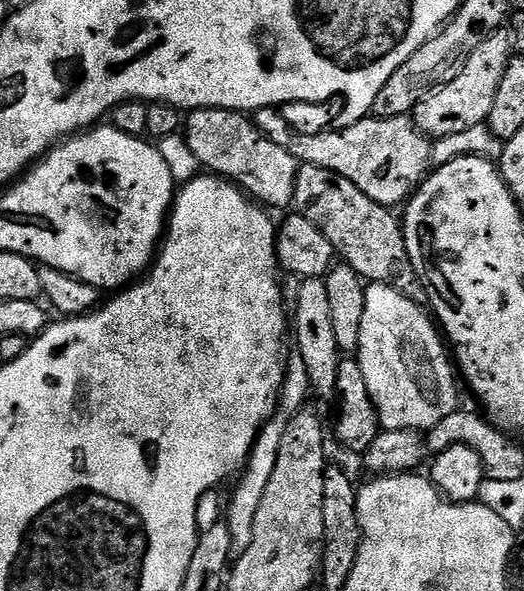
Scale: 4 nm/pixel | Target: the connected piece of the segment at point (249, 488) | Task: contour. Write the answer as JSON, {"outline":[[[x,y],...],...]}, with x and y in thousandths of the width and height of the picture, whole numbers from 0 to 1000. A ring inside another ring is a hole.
{"outline":[[[559,596],[550,601],[544,648],[536,651],[536,670],[529,677],[529,695],[515,707],[511,717],[490,734],[475,778],[450,810],[452,824],[437,843],[437,865],[427,882],[441,900],[441,934],[447,941],[464,936],[471,920],[479,920],[479,893],[487,893],[487,866],[494,866],[494,853],[502,846],[502,831],[525,800],[525,778],[532,772],[532,751],[540,745],[540,731],[557,707],[584,685],[582,672],[594,667],[586,623],[578,616],[578,602]]]}

